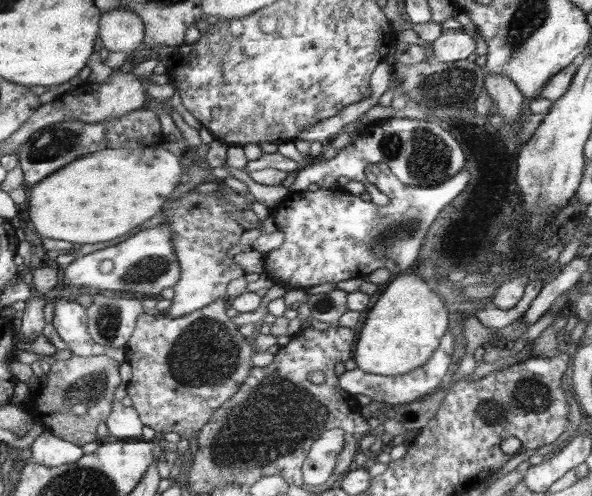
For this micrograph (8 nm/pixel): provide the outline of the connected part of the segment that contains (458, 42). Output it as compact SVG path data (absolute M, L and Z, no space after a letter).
M448 24L439 38L432 42L433 59L455 63L465 60L477 48L475 37Z

